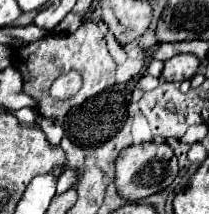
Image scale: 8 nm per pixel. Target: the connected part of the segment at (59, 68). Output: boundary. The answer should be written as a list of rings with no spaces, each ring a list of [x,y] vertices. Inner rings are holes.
[[[89,21],[81,23],[75,33],[49,33],[43,39],[25,45],[19,51],[17,69],[21,71],[21,77],[23,77],[23,91],[37,101],[37,111],[47,119],[65,117],[71,107],[77,107],[83,101],[87,101],[89,97],[93,97],[93,95],[101,93],[103,89],[115,85],[115,61],[111,59],[111,55],[107,51],[105,33],[99,29],[99,25],[89,23]],[[71,69],[77,69],[83,75],[81,91],[75,97],[67,99],[67,101],[53,99],[49,95],[51,83],[59,75],[63,75],[63,73],[67,73]]]

